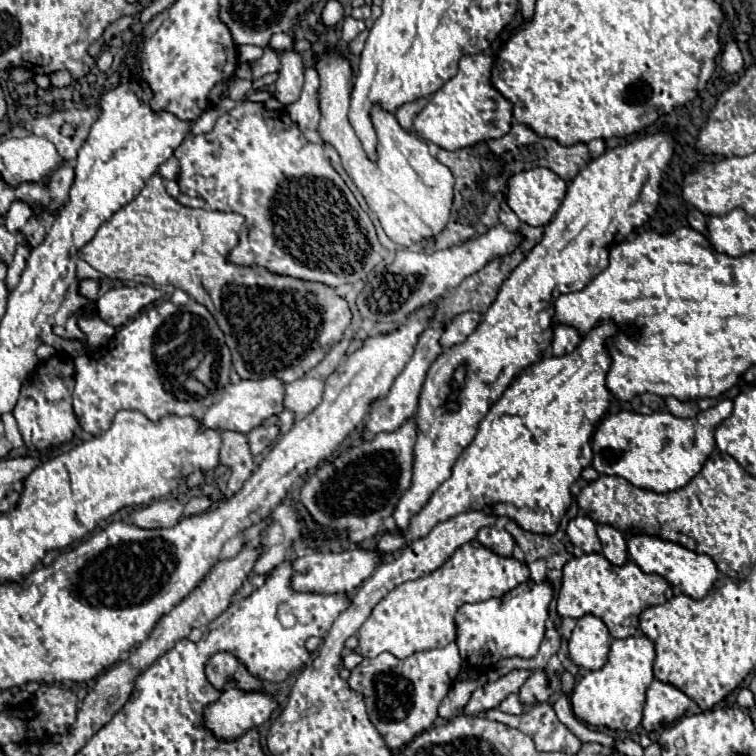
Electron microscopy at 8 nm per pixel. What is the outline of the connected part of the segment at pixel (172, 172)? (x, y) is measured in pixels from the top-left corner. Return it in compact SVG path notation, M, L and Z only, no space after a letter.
M171 156L165 164L161 164L157 168L157 174L161 174L161 178L165 178L165 180L175 180L177 174L179 174L179 162L177 162L177 158Z

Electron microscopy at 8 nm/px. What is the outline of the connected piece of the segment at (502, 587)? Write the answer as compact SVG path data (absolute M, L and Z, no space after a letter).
M477 540L467 542L461 548L457 548L453 556L435 572L411 582L403 582L397 588L393 588L373 608L371 616L357 632L359 644L355 652L365 658L375 658L381 652L391 652L397 658L407 658L409 654L421 650L447 646L449 642L455 642L457 628L453 616L461 604L483 602L493 596L507 594L509 590L527 580L527 564L515 558L503 558Z

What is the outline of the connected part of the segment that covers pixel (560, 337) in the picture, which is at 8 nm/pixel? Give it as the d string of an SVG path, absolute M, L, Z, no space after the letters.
M555 326L553 330L553 342L551 342L551 354L553 356L563 356L563 354L571 354L581 342L581 336L575 328L571 326Z

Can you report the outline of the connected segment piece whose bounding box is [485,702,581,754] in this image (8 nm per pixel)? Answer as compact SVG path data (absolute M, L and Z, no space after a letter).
M541 702L527 712L513 716L505 714L499 708L493 708L485 714L489 720L503 722L527 736L535 742L537 750L541 752L565 752L565 754L577 754L581 748L581 740L559 722L555 716L555 710L549 702Z

